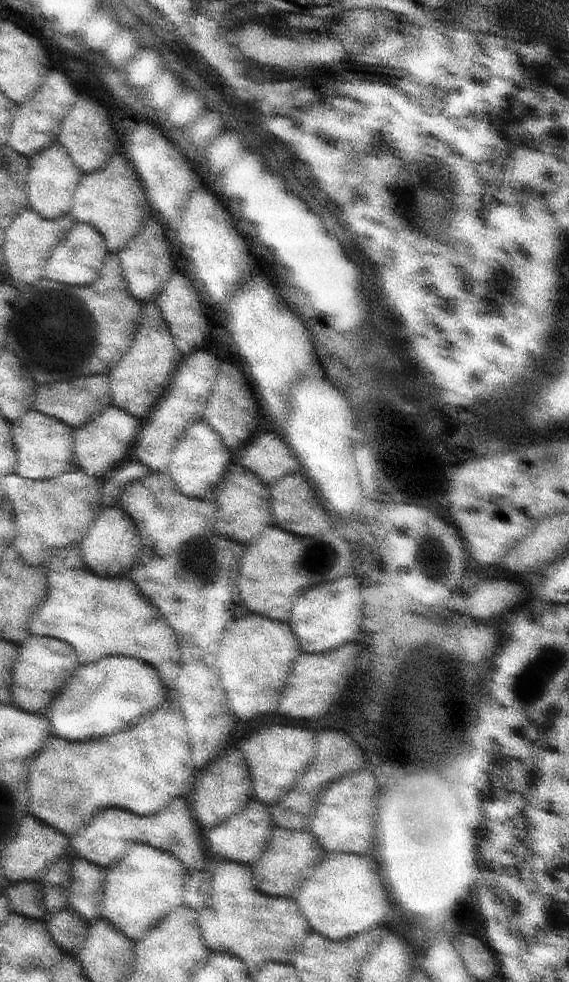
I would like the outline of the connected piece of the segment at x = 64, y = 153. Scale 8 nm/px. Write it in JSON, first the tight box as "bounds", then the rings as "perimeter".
{"bounds":[28,143,82,221],"perimeter":[[[60,143],[40,150],[38,160],[33,158],[29,161],[30,171],[28,172],[28,198],[32,208],[43,218],[54,221],[58,217],[69,218],[72,209],[73,194],[80,185],[82,190],[82,170],[78,163],[73,161],[73,155]]]}

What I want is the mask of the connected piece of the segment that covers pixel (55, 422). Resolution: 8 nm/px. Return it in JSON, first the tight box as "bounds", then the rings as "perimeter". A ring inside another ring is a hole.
{"bounds":[14,416,79,479],"perimeter":[[[48,416],[48,444],[32,444],[26,442],[22,438],[24,430],[20,426],[15,426],[14,443],[17,446],[18,454],[18,470],[16,475],[20,475],[24,479],[54,479],[61,478],[62,474],[67,474],[73,471],[79,471],[77,464],[76,452],[74,451],[74,426],[69,423],[61,422],[60,419]]]}

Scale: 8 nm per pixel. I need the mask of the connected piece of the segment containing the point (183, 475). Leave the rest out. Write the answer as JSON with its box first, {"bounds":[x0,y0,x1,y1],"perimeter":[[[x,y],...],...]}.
{"bounds":[168,422,230,500],"perimeter":[[[194,422],[184,432],[184,436],[180,438],[180,444],[172,452],[168,470],[174,472],[172,478],[178,484],[182,494],[194,496],[194,498],[202,498],[202,500],[210,500],[210,498],[214,498],[214,488],[220,484],[228,462],[230,462],[230,454],[224,448],[220,436],[208,424]]]}

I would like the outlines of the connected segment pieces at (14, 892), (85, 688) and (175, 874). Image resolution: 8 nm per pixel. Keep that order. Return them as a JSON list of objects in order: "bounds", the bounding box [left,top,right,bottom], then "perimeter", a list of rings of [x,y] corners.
[{"bounds":[4,882,42,920],"perimeter":[[[12,882],[4,892],[8,897],[10,909],[14,913],[25,915],[32,919],[42,920],[42,884],[38,882]]]},{"bounds":[46,656,166,740],"perimeter":[[[110,656],[96,663],[86,663],[78,667],[73,680],[66,686],[65,692],[54,702],[54,706],[46,715],[53,729],[52,735],[66,738],[68,734],[72,736],[72,740],[86,740],[86,738],[110,736],[116,730],[124,730],[128,724],[138,724],[142,718],[150,716],[152,712],[156,712],[156,708],[162,706],[164,694],[166,694],[166,688],[162,684],[160,674],[152,666],[136,658]]]},{"bounds":[102,843,190,941],"perimeter":[[[139,843],[130,856],[130,860],[123,859],[123,862],[108,869],[110,869],[110,873],[106,878],[105,901],[102,902],[103,919],[114,922],[114,925],[118,926],[123,934],[128,935],[134,941],[144,939],[147,930],[156,928],[158,922],[168,916],[168,912],[173,912],[178,906],[186,905],[184,902],[184,877],[190,872],[185,870],[183,865],[166,851]]]}]

